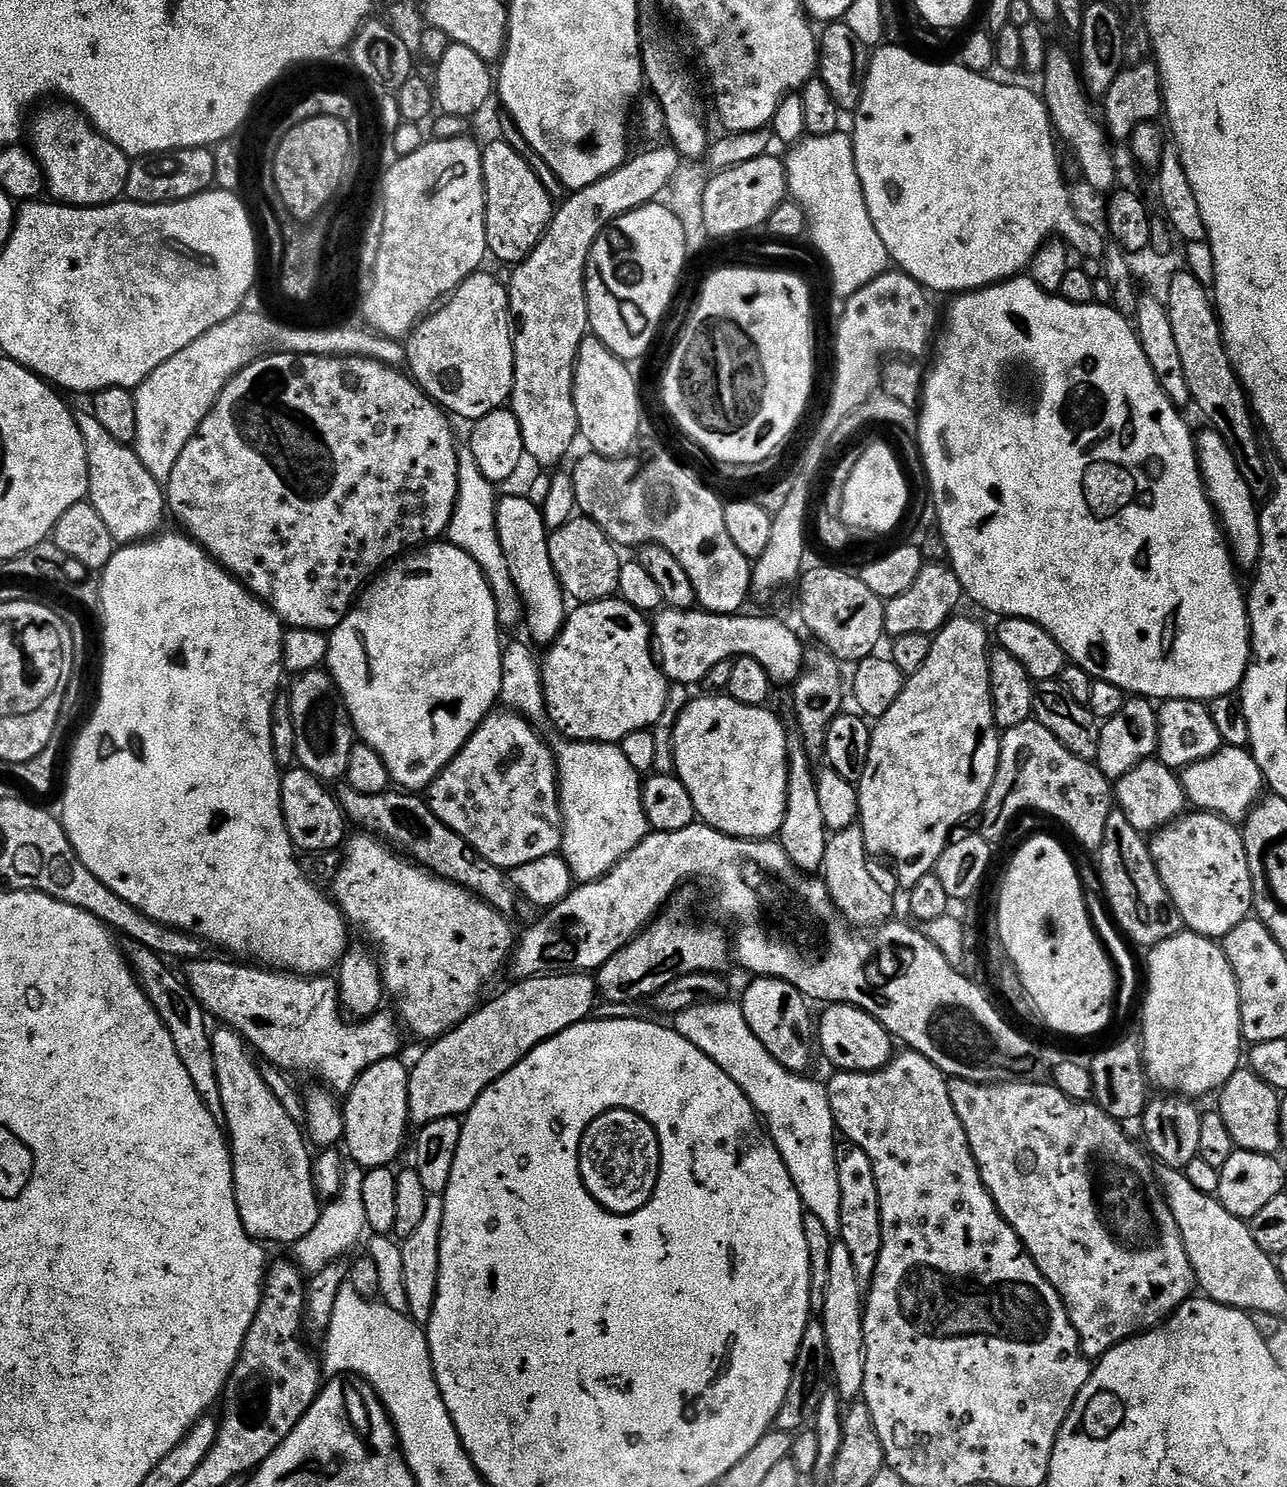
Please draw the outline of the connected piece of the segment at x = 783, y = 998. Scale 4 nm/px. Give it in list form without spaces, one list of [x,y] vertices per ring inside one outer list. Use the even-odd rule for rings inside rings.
[[[756,978],[744,992],[742,1007],[744,1017],[754,1030],[758,1042],[770,1050],[770,1054],[782,1066],[797,1074],[807,1073],[814,1052],[814,1016],[808,1013],[809,1001],[792,984],[785,980]]]

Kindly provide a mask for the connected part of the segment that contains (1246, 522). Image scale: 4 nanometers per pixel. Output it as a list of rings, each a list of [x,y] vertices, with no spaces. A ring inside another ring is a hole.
[[[1211,430],[1195,437],[1196,461],[1200,467],[1200,477],[1204,480],[1204,489],[1208,492],[1208,500],[1216,511],[1224,534],[1228,538],[1228,547],[1232,549],[1232,559],[1241,569],[1255,569],[1260,562],[1260,522],[1258,519],[1258,500],[1253,496],[1250,486],[1246,486],[1246,478],[1238,470],[1238,462],[1234,462],[1234,454],[1230,454],[1230,446],[1222,438],[1222,434]]]

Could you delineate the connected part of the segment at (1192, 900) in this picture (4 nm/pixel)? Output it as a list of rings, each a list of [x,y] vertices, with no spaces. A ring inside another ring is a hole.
[[[1192,810],[1155,833],[1151,837],[1150,847],[1154,862],[1158,866],[1158,874],[1187,931],[1197,932],[1199,936],[1220,942],[1226,934],[1230,934],[1230,930],[1234,930],[1234,926],[1253,915],[1252,879],[1246,858],[1246,846],[1241,829],[1233,821],[1223,820],[1212,812]]]

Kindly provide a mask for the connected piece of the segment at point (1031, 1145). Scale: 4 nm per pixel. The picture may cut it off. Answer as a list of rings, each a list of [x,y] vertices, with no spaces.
[[[949,1079],[950,1102],[954,1102],[954,1114],[966,1130],[968,1145],[974,1162],[980,1171],[986,1190],[992,1195],[996,1209],[1002,1213],[1004,1220],[1016,1231],[1024,1248],[1032,1256],[1038,1270],[1051,1282],[1054,1290],[1060,1295],[1064,1309],[1068,1311],[1070,1322],[1080,1339],[1080,1351],[1089,1358],[1105,1356],[1115,1344],[1122,1344],[1147,1329],[1157,1327],[1165,1318],[1172,1315],[1185,1300],[1193,1295],[1196,1276],[1182,1242],[1178,1222],[1170,1210],[1164,1189],[1158,1179],[1158,1172],[1152,1169],[1154,1160],[1143,1147],[1140,1148],[1124,1133],[1125,1125],[1119,1120],[1110,1118],[1094,1102],[1072,1100],[1051,1082],[1045,1084],[1028,1084],[1032,1082],[1005,1082],[1003,1084],[979,1084],[973,1080]]]

